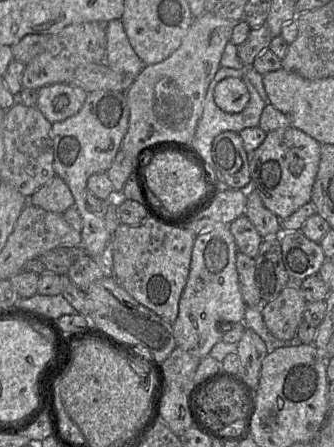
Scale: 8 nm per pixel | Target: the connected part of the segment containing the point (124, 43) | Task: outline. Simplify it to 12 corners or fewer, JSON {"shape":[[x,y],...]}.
{"shape":[[120,19],[106,24],[105,63],[137,76],[145,64]]}

